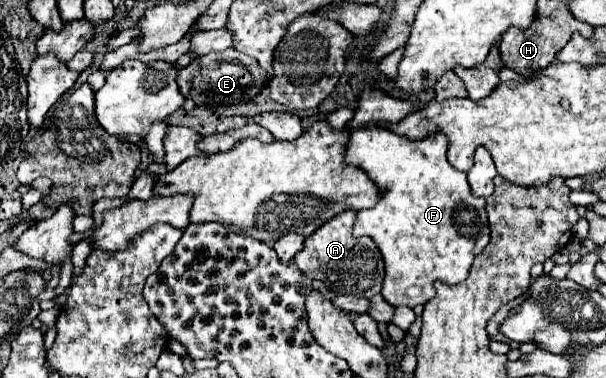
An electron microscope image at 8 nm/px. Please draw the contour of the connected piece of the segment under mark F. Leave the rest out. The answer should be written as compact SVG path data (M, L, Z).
M366 89L356 103L354 119L346 125L352 129L346 163L364 169L378 187L386 189L372 209L358 211L354 237L368 235L380 249L386 265L382 297L394 307L428 303L436 293L434 281L462 283L474 257L490 241L484 199L474 197L466 173L448 163L448 143L442 133L432 133L424 141L410 141L384 127L364 127L380 121L396 123L416 109L410 101Z

